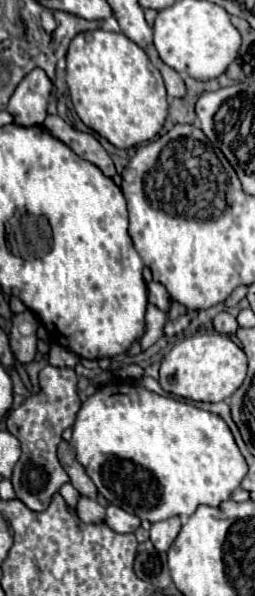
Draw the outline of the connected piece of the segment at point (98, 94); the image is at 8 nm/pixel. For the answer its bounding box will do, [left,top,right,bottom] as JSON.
[67,31,169,149]

